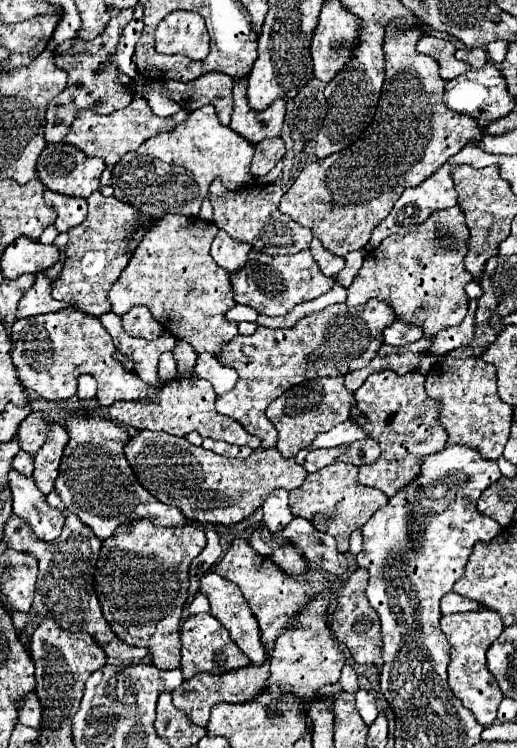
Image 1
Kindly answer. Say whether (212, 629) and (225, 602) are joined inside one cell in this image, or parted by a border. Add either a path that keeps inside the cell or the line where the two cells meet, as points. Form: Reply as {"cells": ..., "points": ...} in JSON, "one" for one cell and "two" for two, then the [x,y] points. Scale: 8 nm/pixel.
{"cells":"two","points":[[210,613],[228,630],[230,638],[248,656],[251,663]]}

